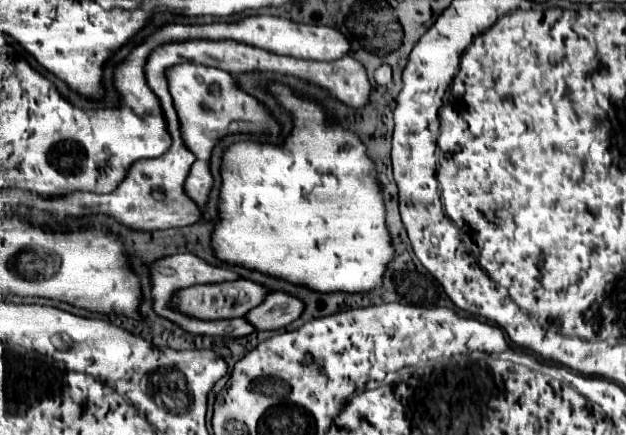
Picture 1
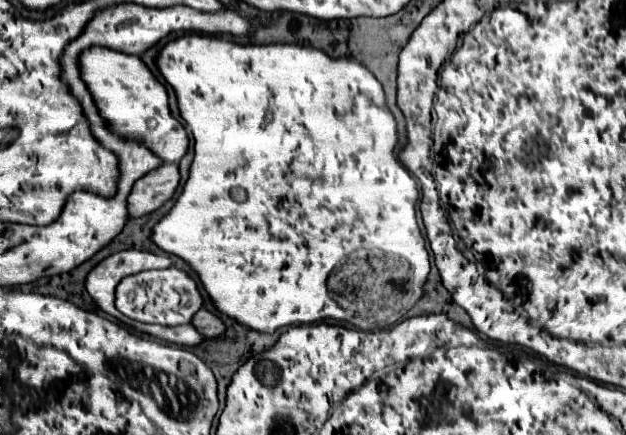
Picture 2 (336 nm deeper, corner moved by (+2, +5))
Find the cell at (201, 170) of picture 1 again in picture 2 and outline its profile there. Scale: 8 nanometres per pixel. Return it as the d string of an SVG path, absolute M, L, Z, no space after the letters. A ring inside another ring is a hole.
M177 162L163 164L161 168L151 170L143 178L139 178L129 194L129 214L137 218L161 208L177 192L179 180L181 174Z

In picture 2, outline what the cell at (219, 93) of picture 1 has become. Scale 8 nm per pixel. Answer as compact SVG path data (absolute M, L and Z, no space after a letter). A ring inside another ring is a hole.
M93 46L81 54L81 74L111 130L121 136L141 140L157 156L161 156L163 162L179 162L185 156L189 136L183 124L171 114L167 88L153 76L139 56Z

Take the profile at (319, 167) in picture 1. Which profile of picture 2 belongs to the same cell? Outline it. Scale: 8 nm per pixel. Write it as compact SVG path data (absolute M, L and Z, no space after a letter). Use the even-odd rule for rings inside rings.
M187 34L181 36L179 40L165 44L165 48L157 58L157 66L163 78L175 88L181 116L191 126L195 138L195 160L191 164L189 180L185 182L181 196L177 198L169 214L157 222L151 240L161 250L189 262L189 266L199 274L213 304L223 314L235 318L243 326L269 334L275 332L279 326L313 324L315 320L327 320L327 318L337 322L349 322L351 326L361 330L377 330L395 324L415 306L415 302L423 294L423 284L429 274L429 254L425 250L425 240L415 220L417 180L399 162L399 158L393 156L393 148L397 142L395 120L385 104L385 94L381 84L365 66L347 58L331 60L321 50L307 46L293 46L293 44L237 46L235 42L205 34ZM231 188L243 188L247 192L247 198L243 202L233 200Z

